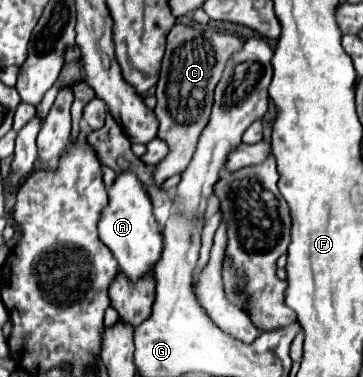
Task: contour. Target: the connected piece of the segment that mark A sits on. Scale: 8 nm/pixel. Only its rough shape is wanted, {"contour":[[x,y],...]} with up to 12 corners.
{"contour":[[116,174],[98,238],[130,280],[160,260],[152,200]]}

